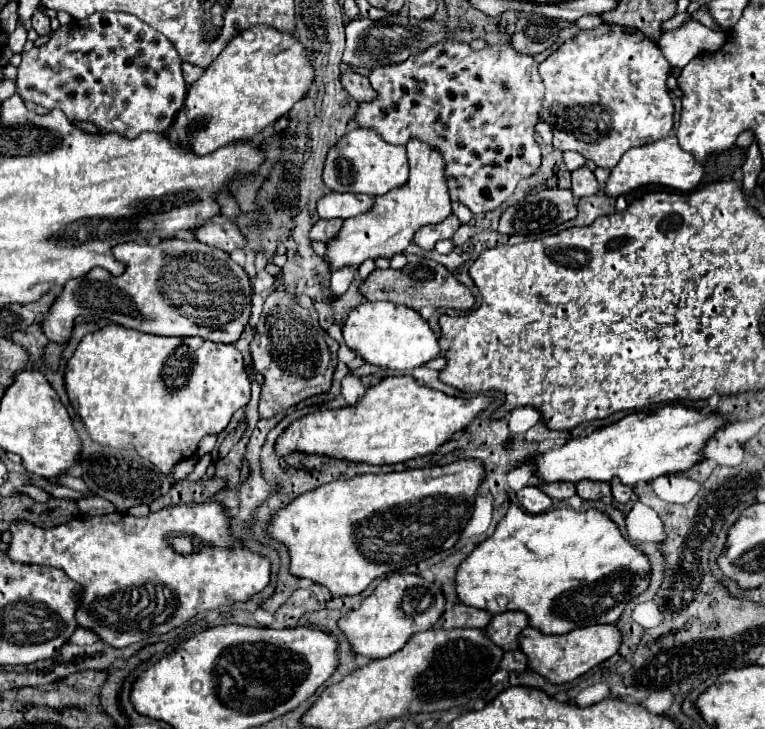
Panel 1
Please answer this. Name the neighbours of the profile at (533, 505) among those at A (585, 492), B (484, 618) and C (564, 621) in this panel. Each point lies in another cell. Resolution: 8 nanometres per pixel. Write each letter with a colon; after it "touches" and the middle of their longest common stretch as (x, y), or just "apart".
A: apart
B: apart
C: touches (531, 513)

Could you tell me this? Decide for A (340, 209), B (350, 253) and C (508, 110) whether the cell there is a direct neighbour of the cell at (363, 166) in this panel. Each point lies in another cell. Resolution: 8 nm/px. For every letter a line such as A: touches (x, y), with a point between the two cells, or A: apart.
A: touches (353, 192)
B: touches (407, 180)
C: touches (382, 136)

